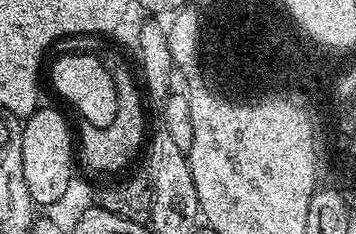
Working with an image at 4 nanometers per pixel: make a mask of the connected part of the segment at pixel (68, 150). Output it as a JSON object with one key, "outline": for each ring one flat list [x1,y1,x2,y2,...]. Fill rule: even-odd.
{"outline":[[38,108,23,123,22,172,26,176,26,188,37,207,55,207,62,200,70,180,74,176,74,130,56,110]]}

